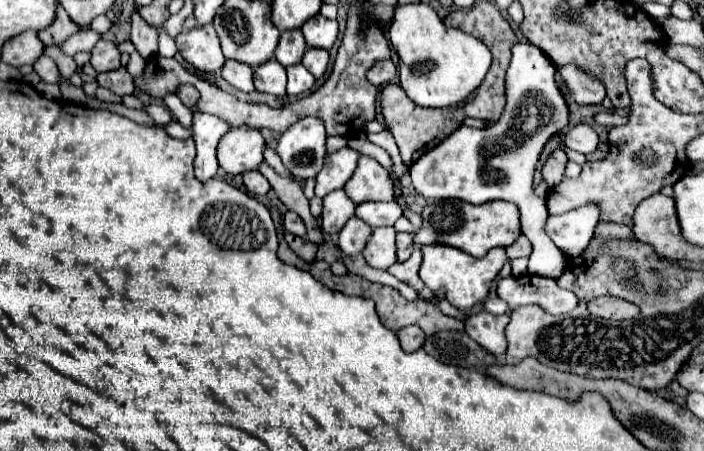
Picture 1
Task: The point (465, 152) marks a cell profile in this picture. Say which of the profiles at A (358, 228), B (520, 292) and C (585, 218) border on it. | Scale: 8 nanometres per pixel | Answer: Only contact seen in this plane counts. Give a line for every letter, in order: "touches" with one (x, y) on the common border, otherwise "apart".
A: apart
B: touches (543, 276)
C: touches (552, 240)

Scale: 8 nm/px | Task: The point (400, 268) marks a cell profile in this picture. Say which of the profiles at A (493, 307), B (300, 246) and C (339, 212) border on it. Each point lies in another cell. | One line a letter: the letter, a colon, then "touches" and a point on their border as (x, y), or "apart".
A: apart
B: apart
C: apart

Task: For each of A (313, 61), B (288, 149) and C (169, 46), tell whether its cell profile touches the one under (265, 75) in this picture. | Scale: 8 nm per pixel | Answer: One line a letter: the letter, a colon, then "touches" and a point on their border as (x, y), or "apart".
A: apart
B: apart
C: apart

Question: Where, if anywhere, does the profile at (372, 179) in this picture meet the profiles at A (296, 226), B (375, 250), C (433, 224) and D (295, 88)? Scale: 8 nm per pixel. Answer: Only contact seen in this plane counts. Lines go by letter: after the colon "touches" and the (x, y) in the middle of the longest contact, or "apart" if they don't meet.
A: apart
B: apart
C: apart
D: apart

